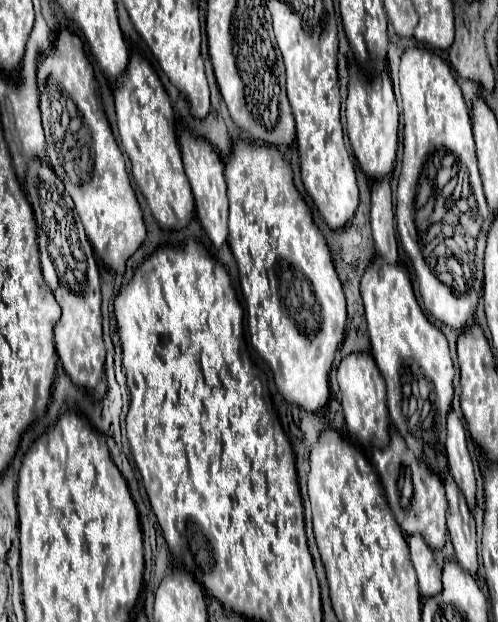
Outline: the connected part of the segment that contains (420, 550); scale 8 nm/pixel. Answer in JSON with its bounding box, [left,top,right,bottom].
[408,538,442,598]

